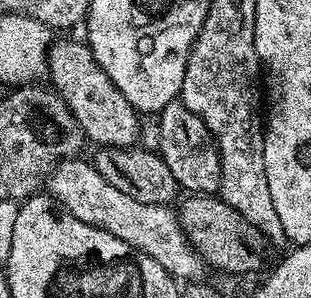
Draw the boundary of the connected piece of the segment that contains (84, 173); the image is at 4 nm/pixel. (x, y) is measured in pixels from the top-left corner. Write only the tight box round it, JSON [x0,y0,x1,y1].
[46,158,205,282]

